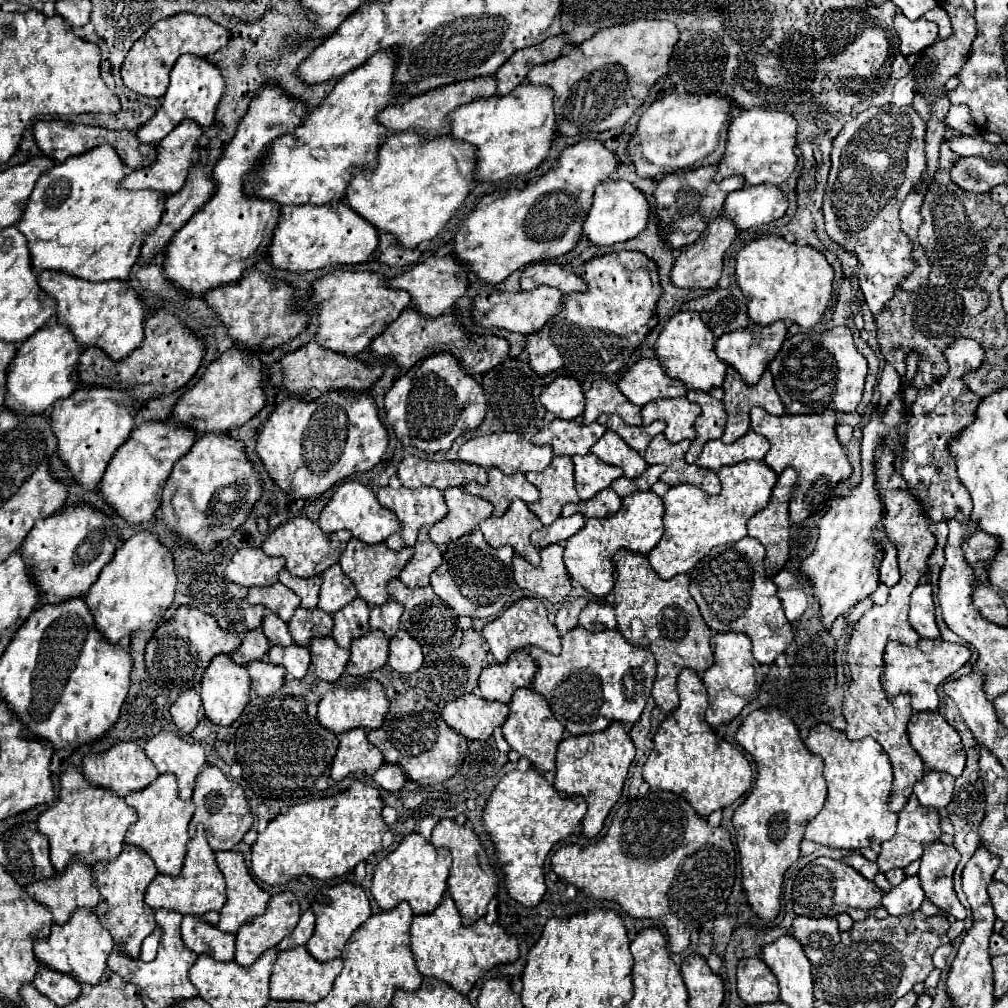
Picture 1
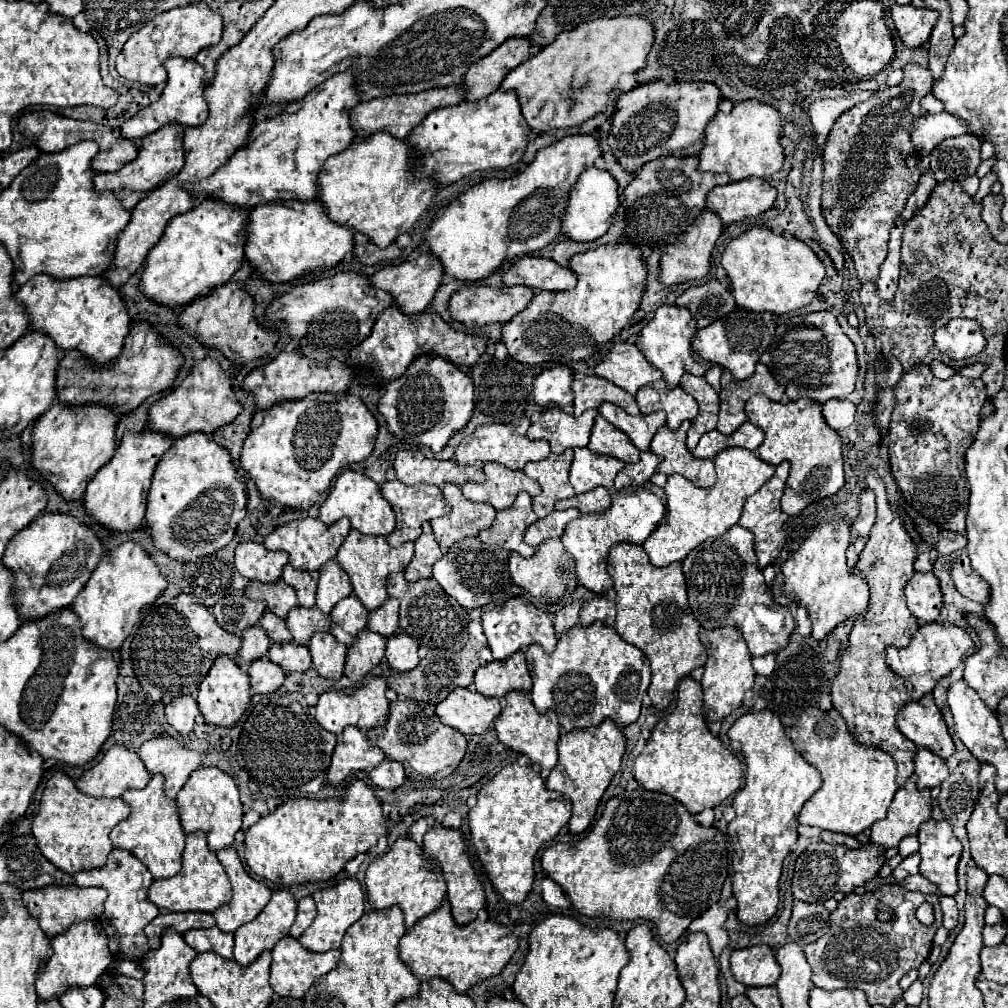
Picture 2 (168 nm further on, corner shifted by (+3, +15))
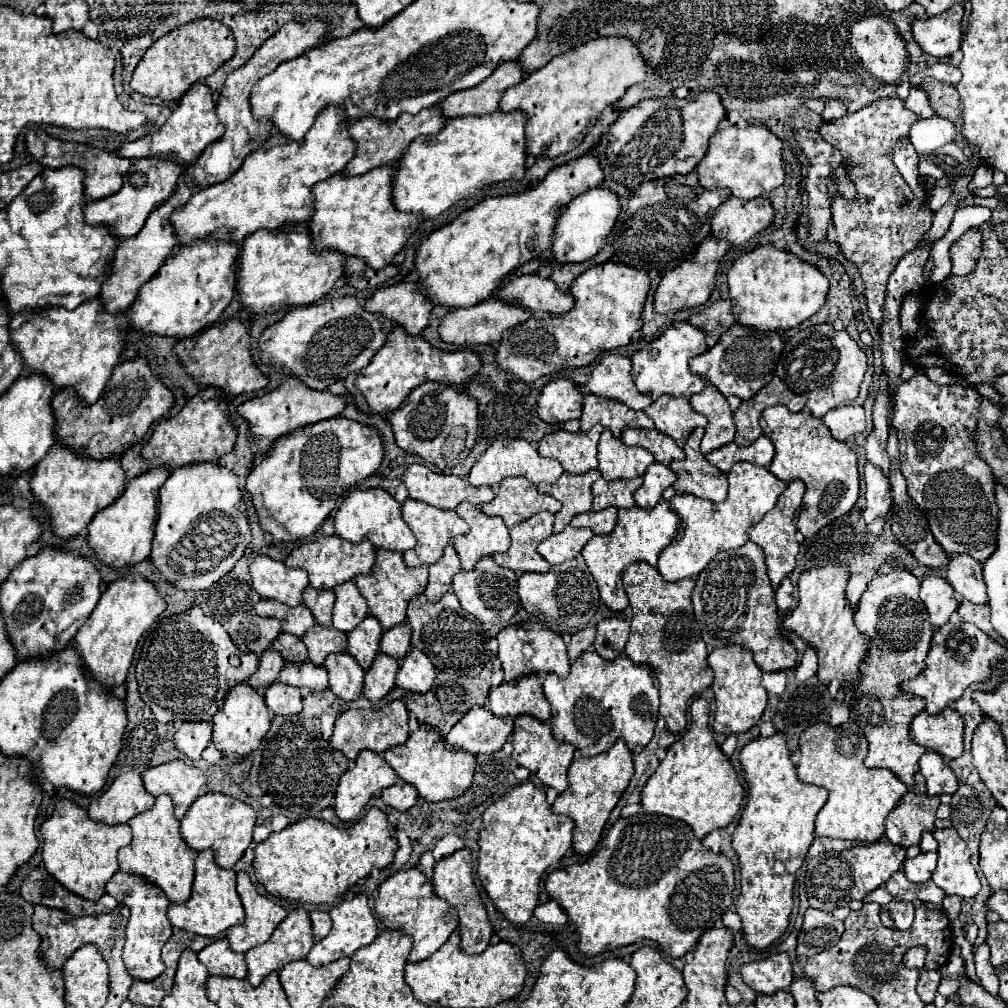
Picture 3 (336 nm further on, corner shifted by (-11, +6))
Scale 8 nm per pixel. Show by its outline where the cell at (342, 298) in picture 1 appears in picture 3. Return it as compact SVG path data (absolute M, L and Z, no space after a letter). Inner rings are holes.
M345 295L313 303L307 307L293 307L281 321L267 327L259 339L261 361L279 365L291 375L299 377L311 389L327 389L349 373L357 373L373 359L385 345L387 335L395 323L389 317L367 313L355 297Z

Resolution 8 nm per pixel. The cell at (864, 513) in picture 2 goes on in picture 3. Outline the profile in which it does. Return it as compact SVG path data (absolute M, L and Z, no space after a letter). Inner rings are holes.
M871 463L865 465L865 497L867 497L867 507L865 507L865 523L873 523L875 519L885 519L889 517L891 511L891 491L889 491L889 481L883 477L881 469L873 467Z

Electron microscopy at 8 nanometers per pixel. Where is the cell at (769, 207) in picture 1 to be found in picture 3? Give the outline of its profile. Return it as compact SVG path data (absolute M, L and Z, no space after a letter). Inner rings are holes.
M729 197L713 215L711 229L719 239L727 239L733 245L743 245L759 231L773 223L775 211L767 197L757 199L737 199Z

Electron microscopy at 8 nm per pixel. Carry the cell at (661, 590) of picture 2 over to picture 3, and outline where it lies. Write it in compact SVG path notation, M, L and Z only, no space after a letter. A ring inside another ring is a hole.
M635 561L625 567L623 585L633 609L631 635L625 645L625 655L631 661L653 667L661 685L659 715L665 717L667 729L671 733L683 733L687 727L689 699L703 693L713 683L713 671L707 665L707 649L699 637L699 629L693 617L691 593L695 581L681 579L677 583L669 583L649 563Z

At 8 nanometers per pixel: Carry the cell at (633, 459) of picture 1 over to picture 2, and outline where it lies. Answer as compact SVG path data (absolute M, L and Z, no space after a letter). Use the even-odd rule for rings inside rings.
M597 416L591 428L591 440L587 446L595 454L605 454L611 458L619 458L625 464L637 464L639 450L633 446L629 436L609 424L603 416Z

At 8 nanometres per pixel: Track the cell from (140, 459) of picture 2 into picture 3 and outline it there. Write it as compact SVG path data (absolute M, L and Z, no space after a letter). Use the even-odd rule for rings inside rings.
M165 465L149 469L147 473L137 475L131 479L121 493L107 509L101 509L87 527L89 545L93 547L95 555L111 567L127 567L139 563L149 557L151 541L155 535L155 519L157 519L157 497L161 485L167 481L169 469Z

